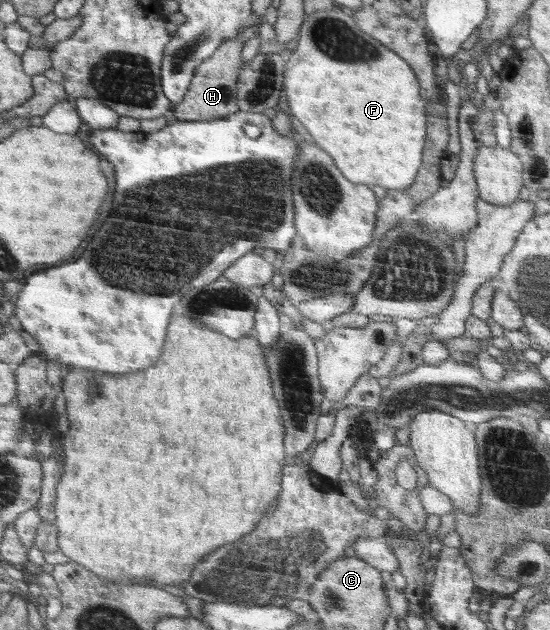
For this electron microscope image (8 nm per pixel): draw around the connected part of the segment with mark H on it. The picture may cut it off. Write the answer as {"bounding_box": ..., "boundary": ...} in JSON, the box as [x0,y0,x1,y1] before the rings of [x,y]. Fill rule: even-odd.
{"bounding_box":[173,26,259,122],"boundary":[[[249,26],[239,37],[226,39],[226,44],[222,43],[222,48],[218,47],[210,60],[206,59],[206,64],[202,63],[202,68],[198,69],[198,76],[194,76],[194,84],[190,83],[190,92],[186,91],[186,100],[181,100],[182,104],[175,103],[173,116],[174,120],[180,122],[200,122],[202,120],[220,120],[238,112],[236,104],[236,80],[240,66],[240,52],[244,48],[244,42],[259,36],[258,26]]]}

